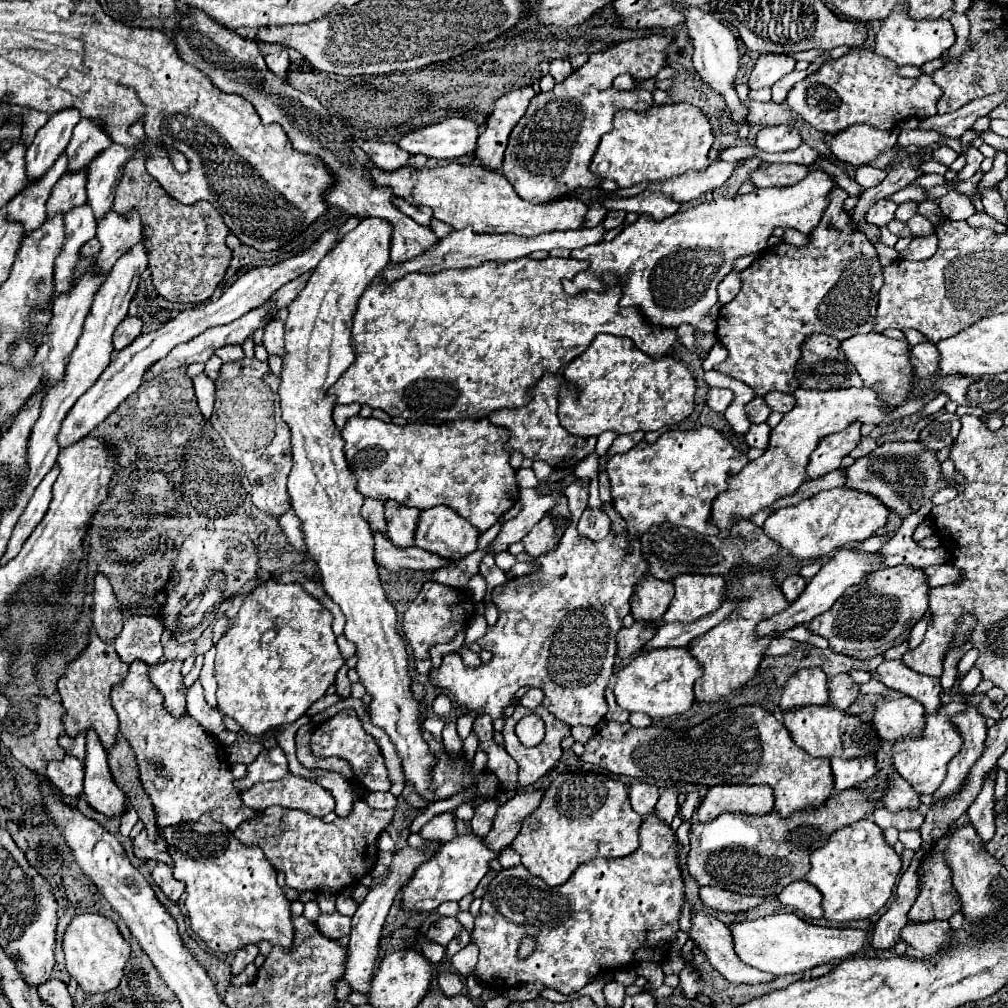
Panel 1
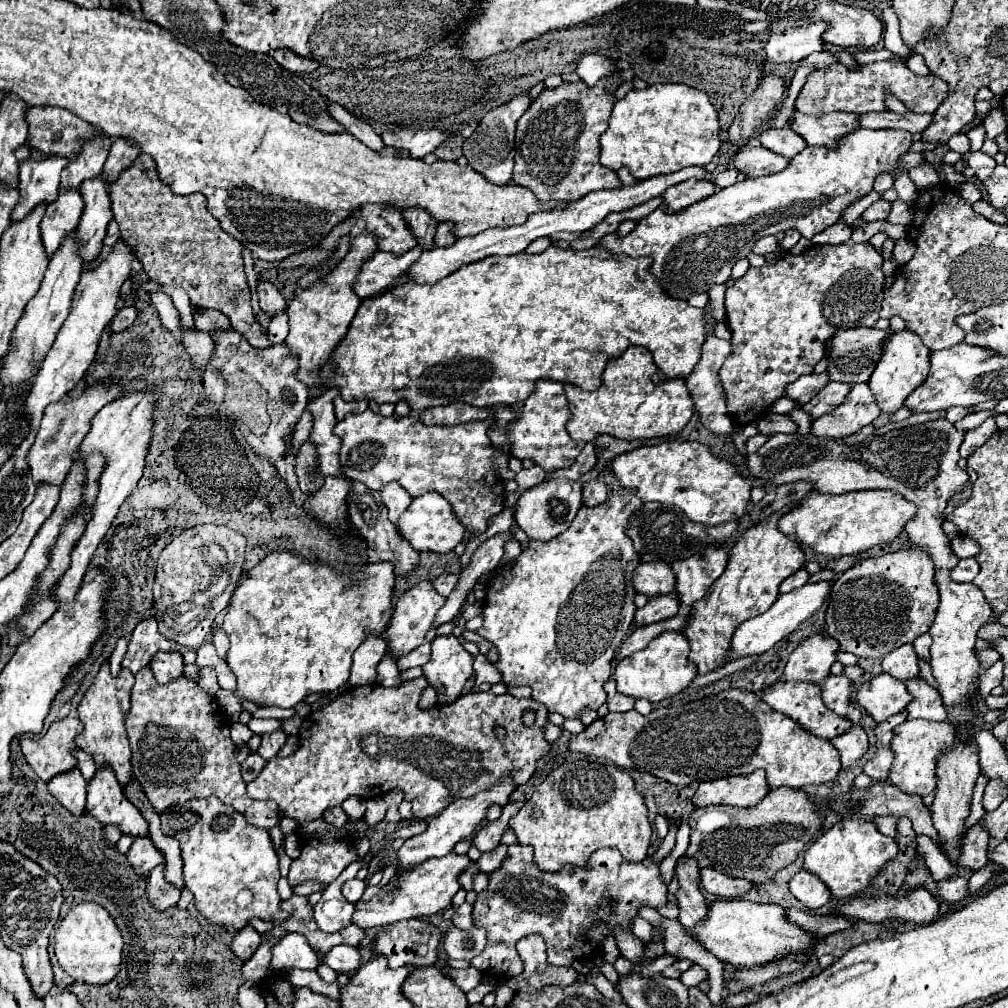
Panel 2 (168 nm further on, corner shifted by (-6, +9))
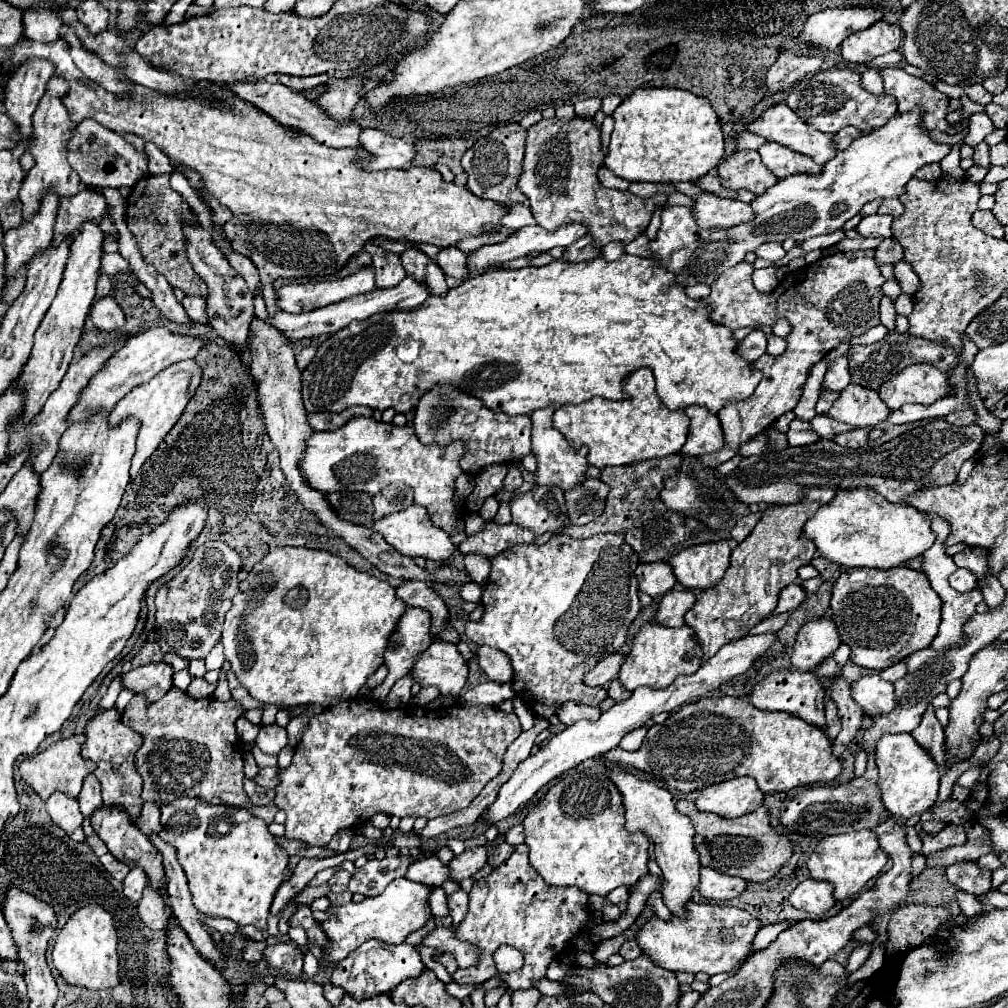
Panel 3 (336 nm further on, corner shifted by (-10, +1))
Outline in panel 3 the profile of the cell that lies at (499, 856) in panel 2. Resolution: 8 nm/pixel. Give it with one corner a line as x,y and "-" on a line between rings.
501,842
501,844
491,846
491,848
489,848
489,858
487,858
489,866
492,868
499,866
499,864
513,854
513,850
515,850
515,846
511,846
511,844
507,844
507,842

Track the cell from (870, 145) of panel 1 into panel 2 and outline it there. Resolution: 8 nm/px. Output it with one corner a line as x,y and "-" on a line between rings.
795,112
791,128
807,140
809,146
835,148
837,140
859,128
859,116
849,112
831,112
823,116
807,116

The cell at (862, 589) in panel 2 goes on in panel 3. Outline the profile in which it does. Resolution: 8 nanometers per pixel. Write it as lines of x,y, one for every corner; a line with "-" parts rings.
907,566
891,568
891,570
843,568
841,576
837,578
837,582
833,586
829,614
837,624
841,642
845,642
851,648
851,660
863,668
885,670
885,668
905,660
909,654
913,654
921,648
927,648
933,642
939,622
941,622
941,598
931,588
931,584
923,572
911,570

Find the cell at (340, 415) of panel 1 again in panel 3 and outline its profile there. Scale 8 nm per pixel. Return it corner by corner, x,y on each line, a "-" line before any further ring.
351,406
339,414
337,412
311,412
311,414
307,414
307,420
315,432
325,432
325,430
341,428
343,424
347,424
355,416
371,416
371,414
373,414
371,408

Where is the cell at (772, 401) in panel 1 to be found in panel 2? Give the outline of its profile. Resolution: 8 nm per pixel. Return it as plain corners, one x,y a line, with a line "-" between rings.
809,374
805,378
799,378
797,382
791,382
791,386
787,386
785,396
791,398
793,402
797,402
799,406
803,406
805,402
809,402
825,384
827,384
827,374

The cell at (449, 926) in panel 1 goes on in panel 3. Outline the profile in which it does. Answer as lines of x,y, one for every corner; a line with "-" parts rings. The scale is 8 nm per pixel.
369,940
363,946
355,948
345,960
341,960
335,970
331,982
335,986
341,986
345,994
351,994
351,998
371,998
377,994
391,992
397,984
401,984
407,978
415,978
425,970
419,950
409,944
397,944
387,946
379,940

